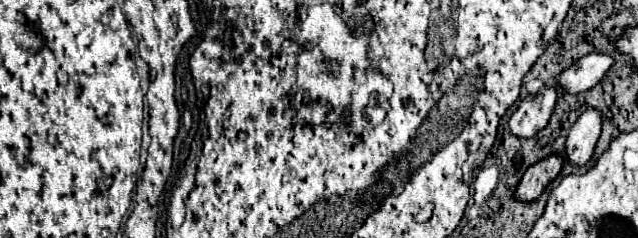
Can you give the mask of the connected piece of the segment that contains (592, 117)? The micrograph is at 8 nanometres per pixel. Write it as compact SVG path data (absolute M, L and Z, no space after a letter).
M587 109L571 127L565 141L565 155L577 167L583 167L595 149L601 135L601 115L595 109Z

